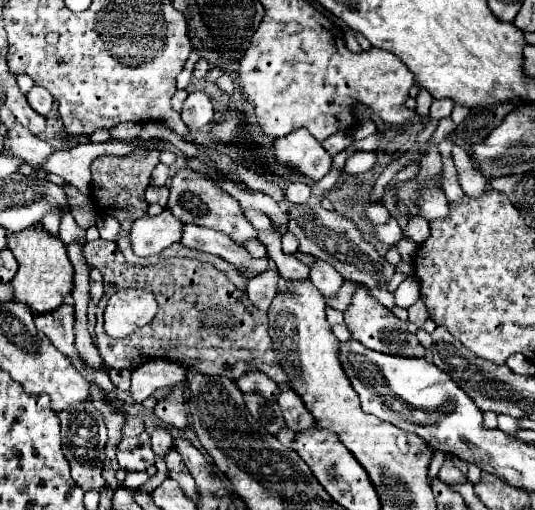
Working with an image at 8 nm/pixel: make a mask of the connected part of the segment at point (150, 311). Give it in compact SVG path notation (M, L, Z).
M121 289L109 297L105 307L105 333L113 339L125 339L147 325L157 313L153 293L141 289Z

